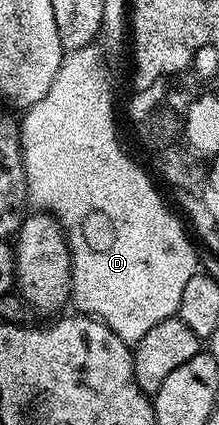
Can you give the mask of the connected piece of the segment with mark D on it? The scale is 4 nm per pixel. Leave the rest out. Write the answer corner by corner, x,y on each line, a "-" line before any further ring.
92,44
85,48
68,50
64,53
61,68
57,68
57,76
53,76
53,84
49,84
49,92
37,100
22,115
19,122
19,146
23,149
23,171
27,177
27,196
30,205
39,212
50,212
59,219
59,225
67,236
67,245
71,247
71,296
70,301
80,315
98,318
99,321
112,330
115,335
128,344
134,344
153,328
153,324
161,324
161,320
174,318
178,315
181,304
181,291
193,276
200,269
200,255
195,252
195,246
187,239
179,218
163,203
157,187
151,183
151,178
123,151
119,143
119,134
115,131
115,106
111,103
111,82
107,79
107,70
103,67
104,51
98,45

